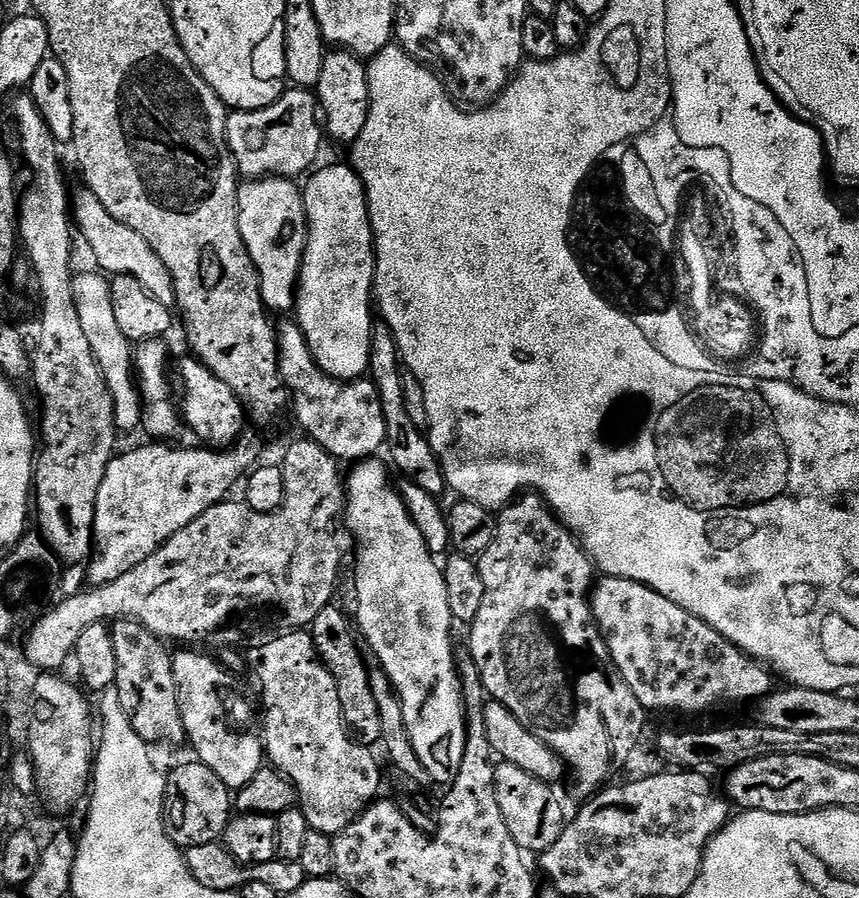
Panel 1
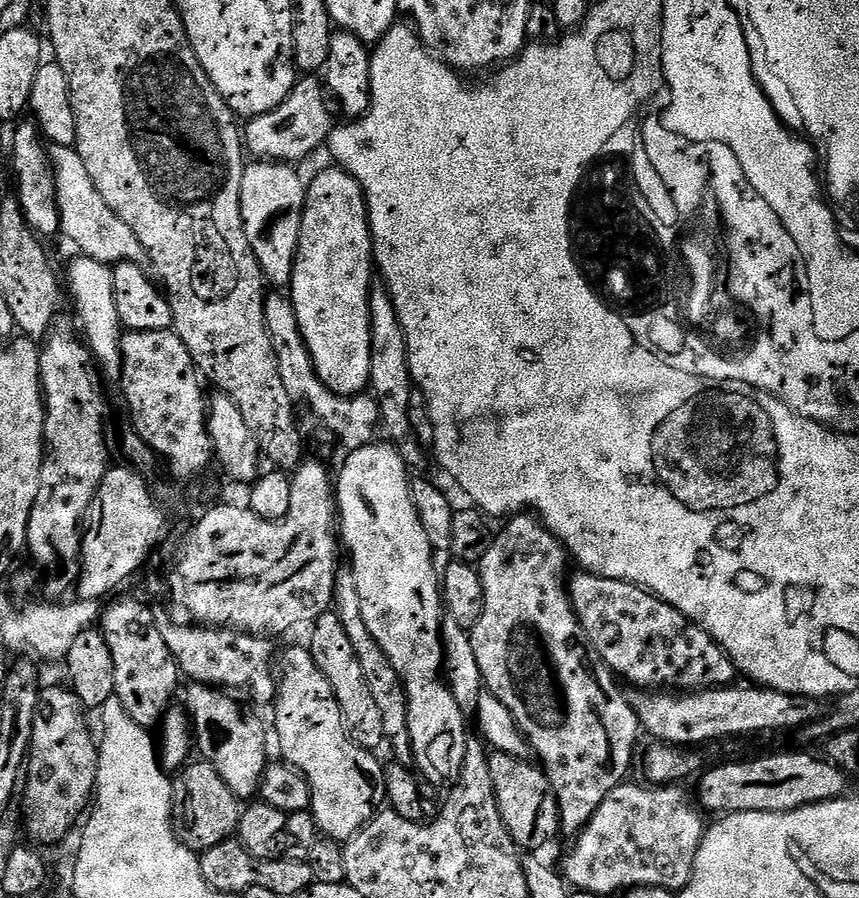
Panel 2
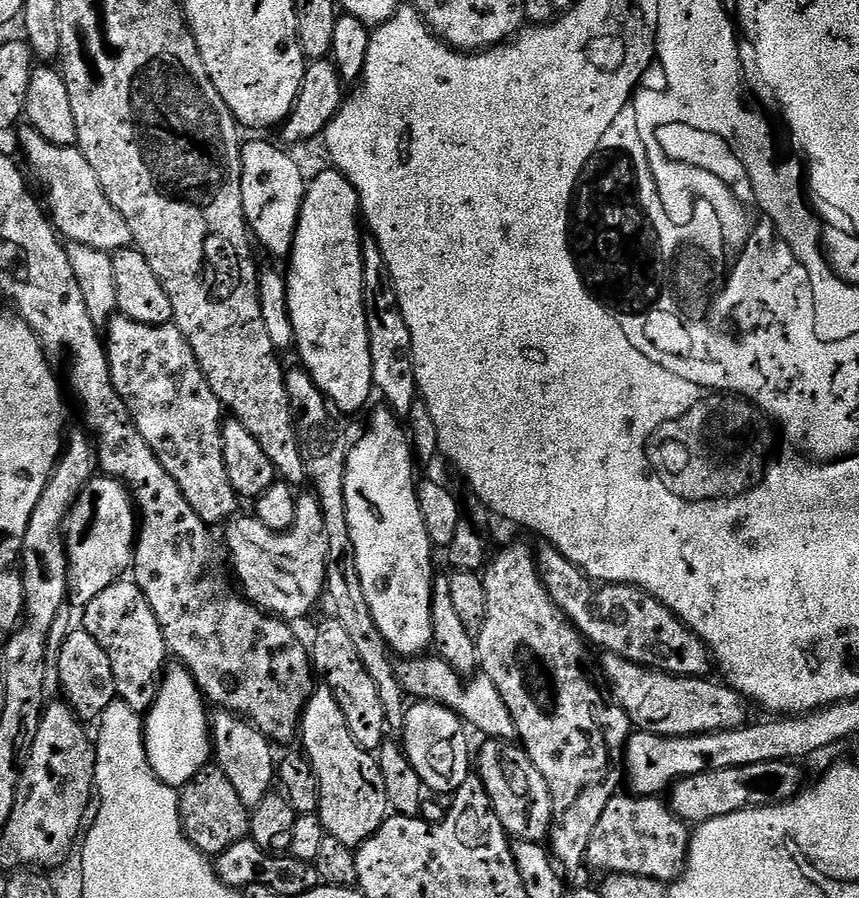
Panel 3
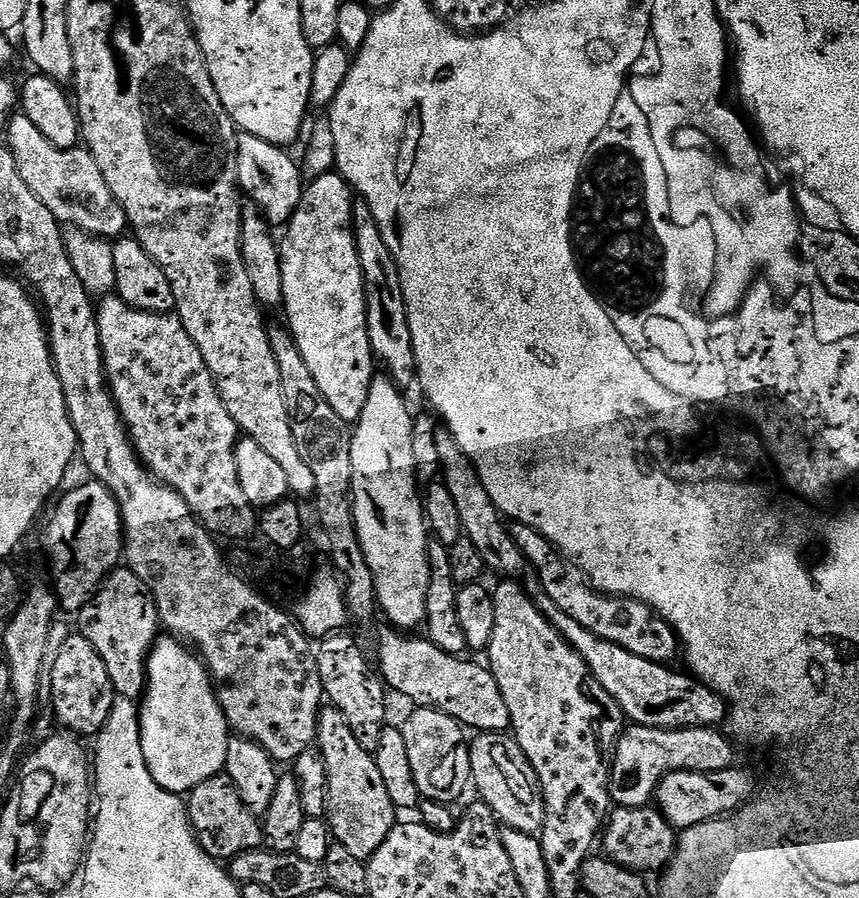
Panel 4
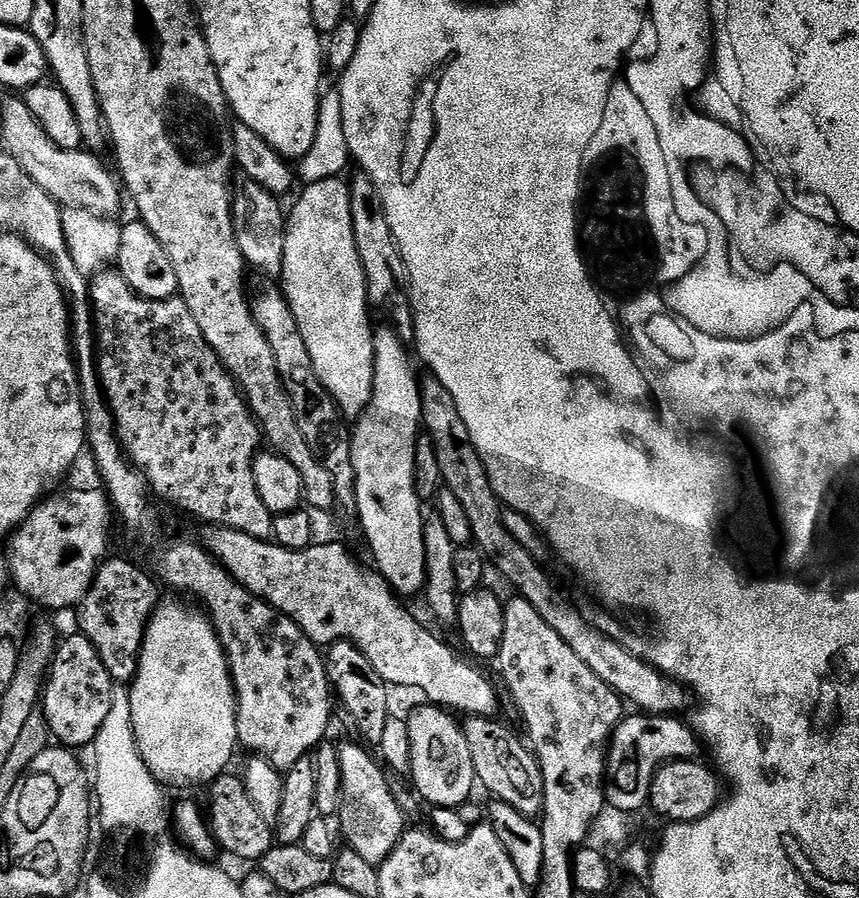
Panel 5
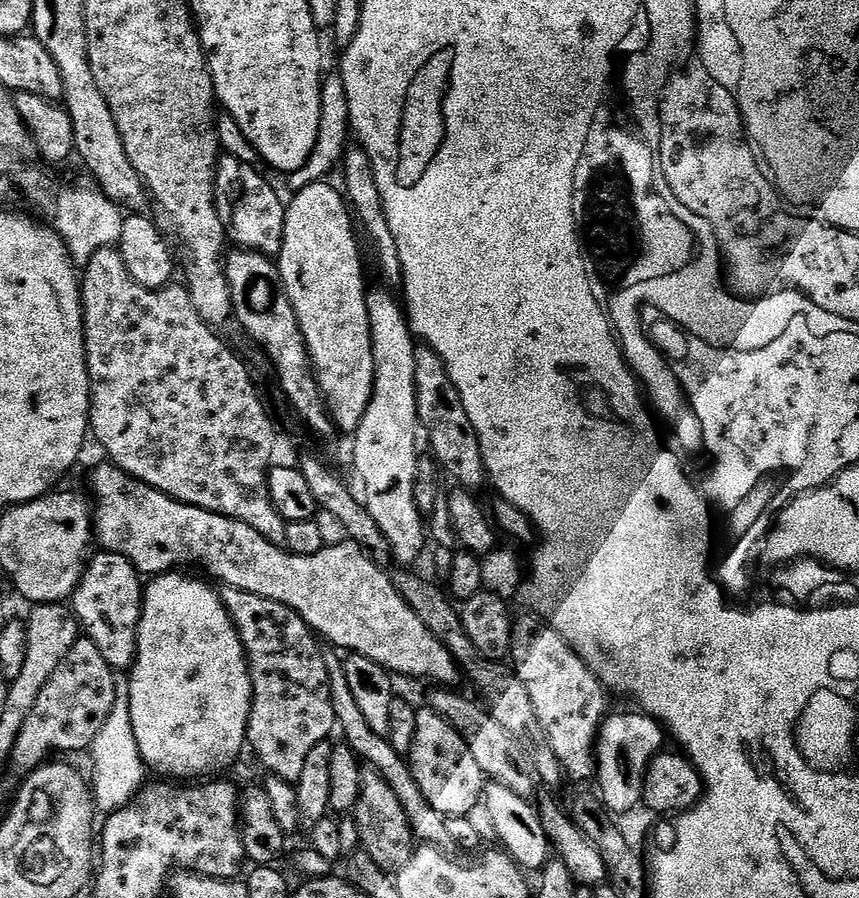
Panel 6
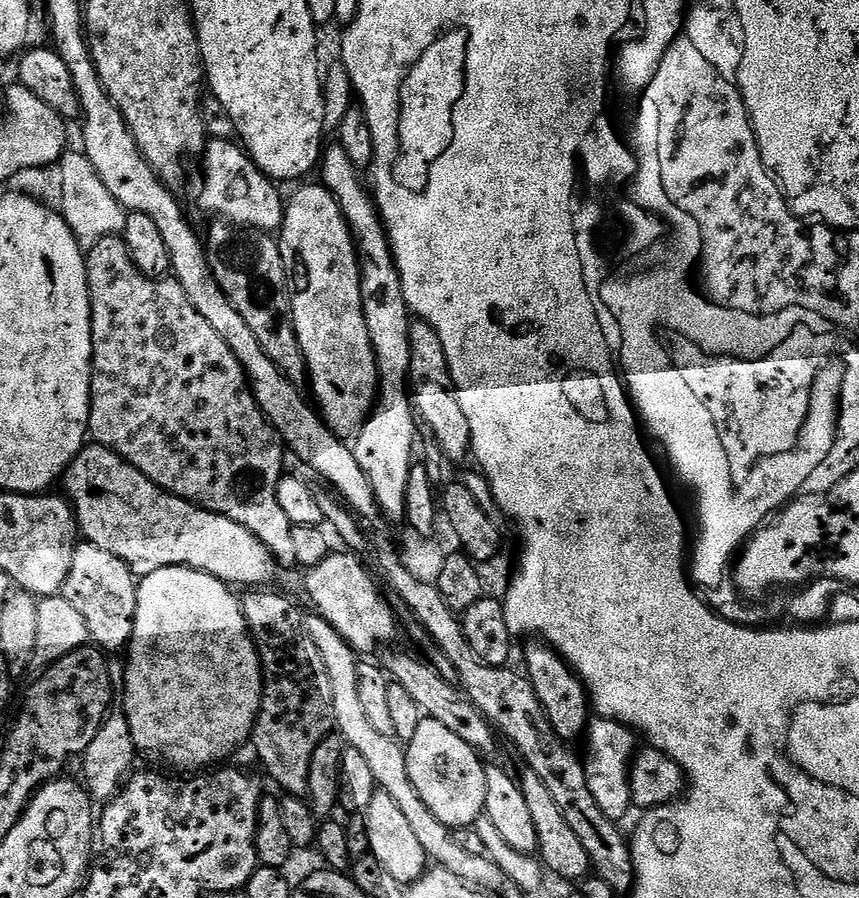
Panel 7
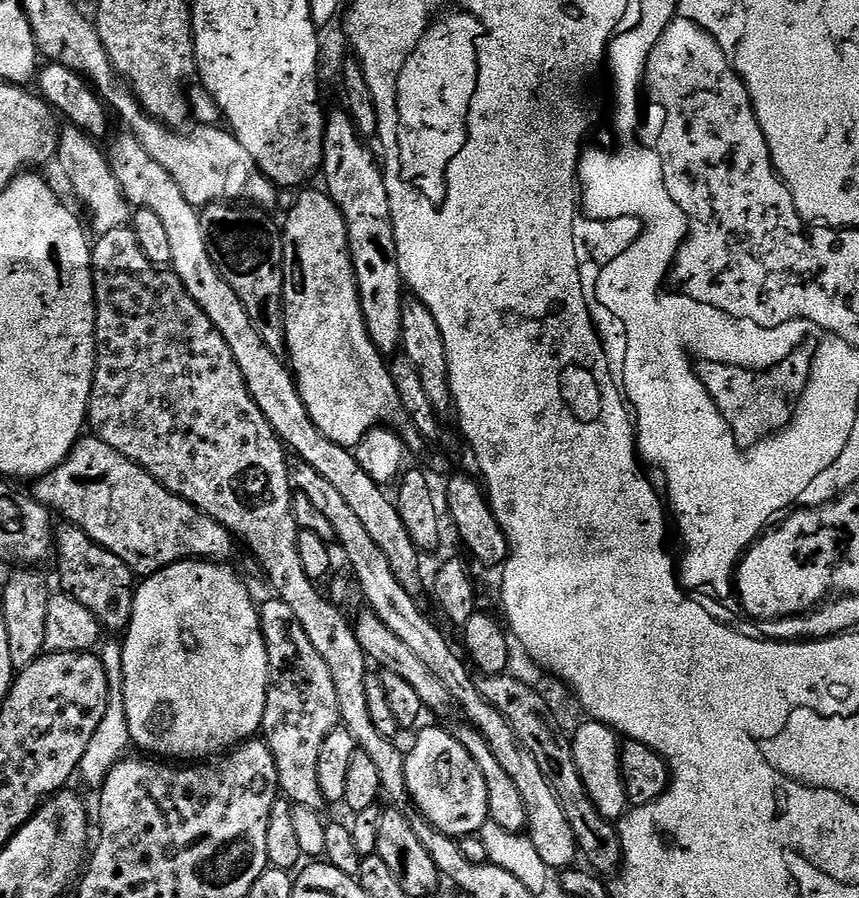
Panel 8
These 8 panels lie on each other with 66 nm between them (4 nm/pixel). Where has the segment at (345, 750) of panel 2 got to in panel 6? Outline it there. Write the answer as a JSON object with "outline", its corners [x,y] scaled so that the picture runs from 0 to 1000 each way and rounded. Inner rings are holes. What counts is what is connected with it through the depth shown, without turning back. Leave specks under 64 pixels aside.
{"outline":[[[428,857],[419,866],[419,888],[412,901],[412,912],[416,920],[416,929],[419,931],[418,943],[440,964],[453,969],[464,969],[482,948],[482,932],[480,921],[473,911],[473,902],[468,902],[468,893],[449,875],[449,871],[435,859]]]}

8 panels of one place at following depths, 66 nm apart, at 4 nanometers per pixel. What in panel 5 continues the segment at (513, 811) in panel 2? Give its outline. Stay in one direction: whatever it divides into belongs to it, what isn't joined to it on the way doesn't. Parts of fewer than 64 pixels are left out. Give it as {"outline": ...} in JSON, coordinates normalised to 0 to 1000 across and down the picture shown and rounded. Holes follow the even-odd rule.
{"outline":[[[547,797],[539,803],[540,821],[542,831],[547,831],[547,844],[552,849],[554,867],[558,876],[565,878],[570,885],[581,894],[589,898],[598,898],[603,906],[612,906],[620,911],[627,910],[633,902],[633,867],[629,850],[624,847],[623,841],[617,836],[616,830],[609,823],[605,824],[587,806],[581,806],[581,801],[566,797]]]}

